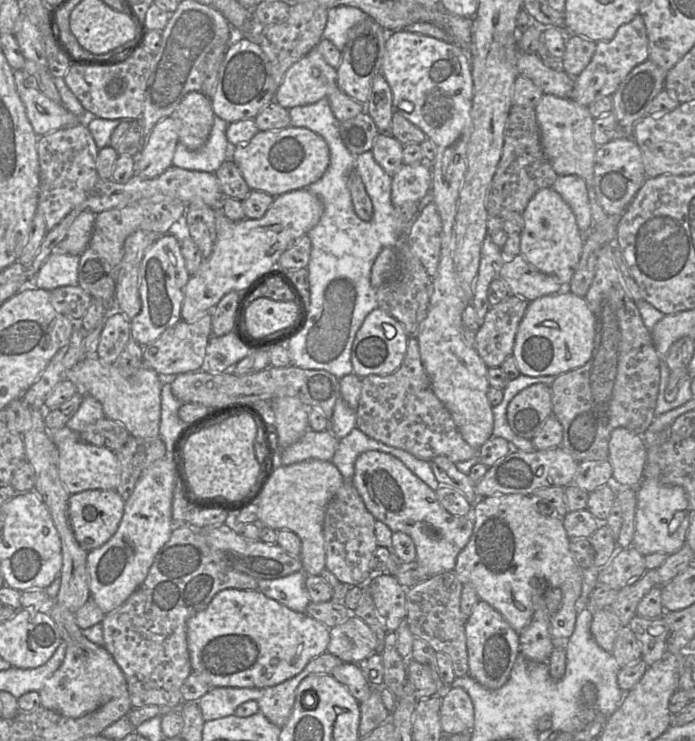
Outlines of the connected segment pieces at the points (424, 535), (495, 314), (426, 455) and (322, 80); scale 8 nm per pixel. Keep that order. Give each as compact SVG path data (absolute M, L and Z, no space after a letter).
M367 451L358 456L355 462L355 473L352 484L364 501L368 511L378 521L387 525L392 532L407 534L416 547L416 561L428 577L443 572L454 572L459 553L467 545L474 528L473 507L471 515L454 516L440 504L435 491L418 478L399 459L381 451Z
M510 295L491 306L476 332L475 349L489 368L501 367L512 356L516 334L529 301Z
M409 338L404 361L393 374L362 378L356 427L368 437L424 461L444 456L458 463L471 459L479 451L465 442L450 412L434 394L421 360L417 338Z
M313 48L286 71L284 79L275 93L275 101L287 109L312 104L326 98L336 85L337 69L325 61L317 48Z

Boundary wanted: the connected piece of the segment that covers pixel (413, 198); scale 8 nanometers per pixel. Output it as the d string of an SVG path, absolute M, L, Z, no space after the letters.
M428 163L403 164L392 176L391 201L395 208L399 208L406 202L418 203L430 192L432 172Z

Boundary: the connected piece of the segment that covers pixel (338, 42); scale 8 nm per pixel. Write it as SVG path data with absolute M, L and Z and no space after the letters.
M356 7L331 8L328 10L323 38L330 40L341 51L347 41L349 30L366 18L368 18L367 14Z

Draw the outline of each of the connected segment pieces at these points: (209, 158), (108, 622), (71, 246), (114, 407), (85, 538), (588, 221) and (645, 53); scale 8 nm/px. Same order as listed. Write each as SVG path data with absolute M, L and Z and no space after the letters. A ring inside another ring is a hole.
M215 115L213 127L206 143L196 150L188 149L184 144L176 146L172 165L188 170L215 173L228 159L226 129L229 123Z
M189 525L174 527L170 539L157 553L144 582L114 610L106 613L101 621L104 648L122 670L132 708L163 706L180 708L184 703L181 688L192 673L187 644L188 620L204 610L214 596L224 589L257 590L258 581L253 577L227 567L211 550L200 531Z
M82 211L68 229L66 237L54 248L58 254L80 256L88 247L96 214Z
M97 356L83 357L67 371L66 379L77 386L77 392L94 397L102 405L105 418L123 423L131 436L159 436L162 383L153 369L143 365L133 374L123 376L114 365L101 362Z
M85 490L69 497L70 524L80 546L87 552L101 547L118 530L125 501L116 490Z
M577 175L558 176L551 187L572 210L581 233L587 235L594 223L585 181Z
M637 14L629 23L621 25L612 39L596 42L596 49L589 64L574 78L570 99L588 107L604 96L612 96L620 83L637 65L649 57L648 37L641 15Z

